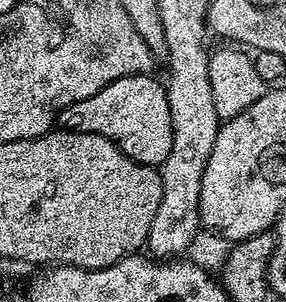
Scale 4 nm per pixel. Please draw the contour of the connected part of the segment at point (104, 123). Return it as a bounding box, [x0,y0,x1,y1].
[58,75,174,166]

